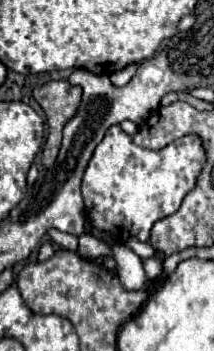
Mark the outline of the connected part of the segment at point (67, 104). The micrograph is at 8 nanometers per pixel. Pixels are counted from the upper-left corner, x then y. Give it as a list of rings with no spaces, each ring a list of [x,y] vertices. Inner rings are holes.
[[[67,80],[49,82],[35,88],[33,98],[37,100],[37,104],[43,108],[47,116],[49,136],[43,146],[43,164],[51,168],[61,146],[61,130],[67,124],[67,120],[71,120],[71,116],[77,112],[81,100],[81,88],[69,86]]]

